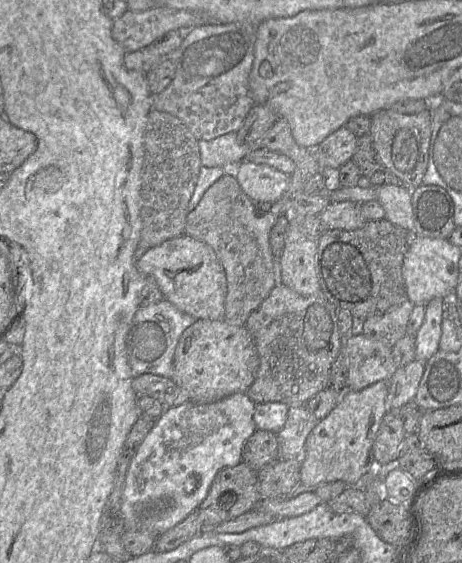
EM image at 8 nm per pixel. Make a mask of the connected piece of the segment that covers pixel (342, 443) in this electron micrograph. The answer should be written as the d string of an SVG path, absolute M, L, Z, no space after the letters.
M388 381L376 382L362 390L346 390L334 409L319 420L306 439L306 457L299 467L300 483L316 486L322 483L343 481L349 486L361 485L368 473L376 469L373 443L388 406Z

